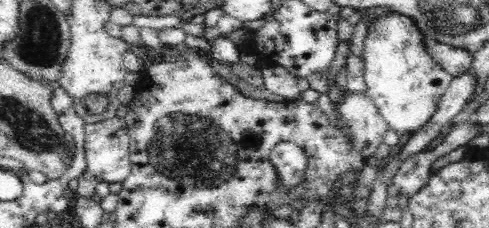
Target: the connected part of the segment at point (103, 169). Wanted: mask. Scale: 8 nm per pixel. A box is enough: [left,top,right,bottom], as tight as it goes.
[84,116,131,183]

